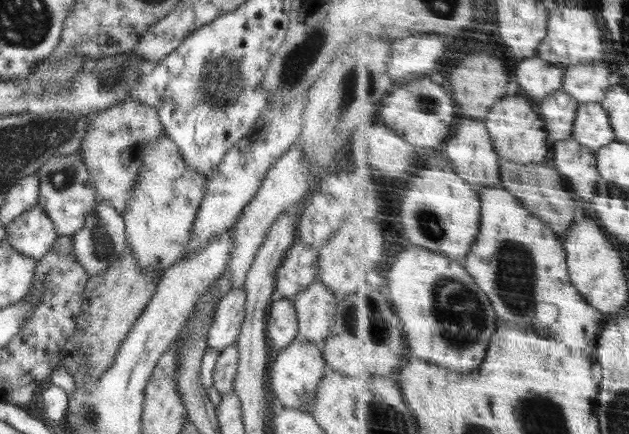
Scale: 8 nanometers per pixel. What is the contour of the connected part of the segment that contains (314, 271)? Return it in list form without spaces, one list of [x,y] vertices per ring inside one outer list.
[[[303,243],[292,245],[277,270],[272,301],[292,298],[302,289],[318,281],[318,250]]]

